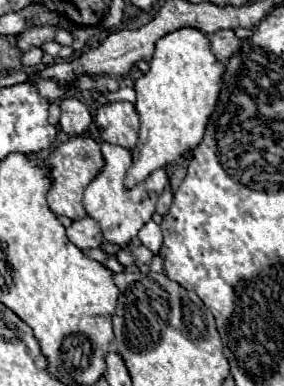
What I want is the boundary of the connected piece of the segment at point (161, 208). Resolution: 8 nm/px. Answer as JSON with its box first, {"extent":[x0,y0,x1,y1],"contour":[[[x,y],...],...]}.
{"extent":[156,187,173,216],"contour":[[[168,187],[163,191],[163,195],[159,197],[156,203],[156,212],[159,215],[164,216],[171,207],[173,201],[173,193],[171,193],[171,189]]]}

